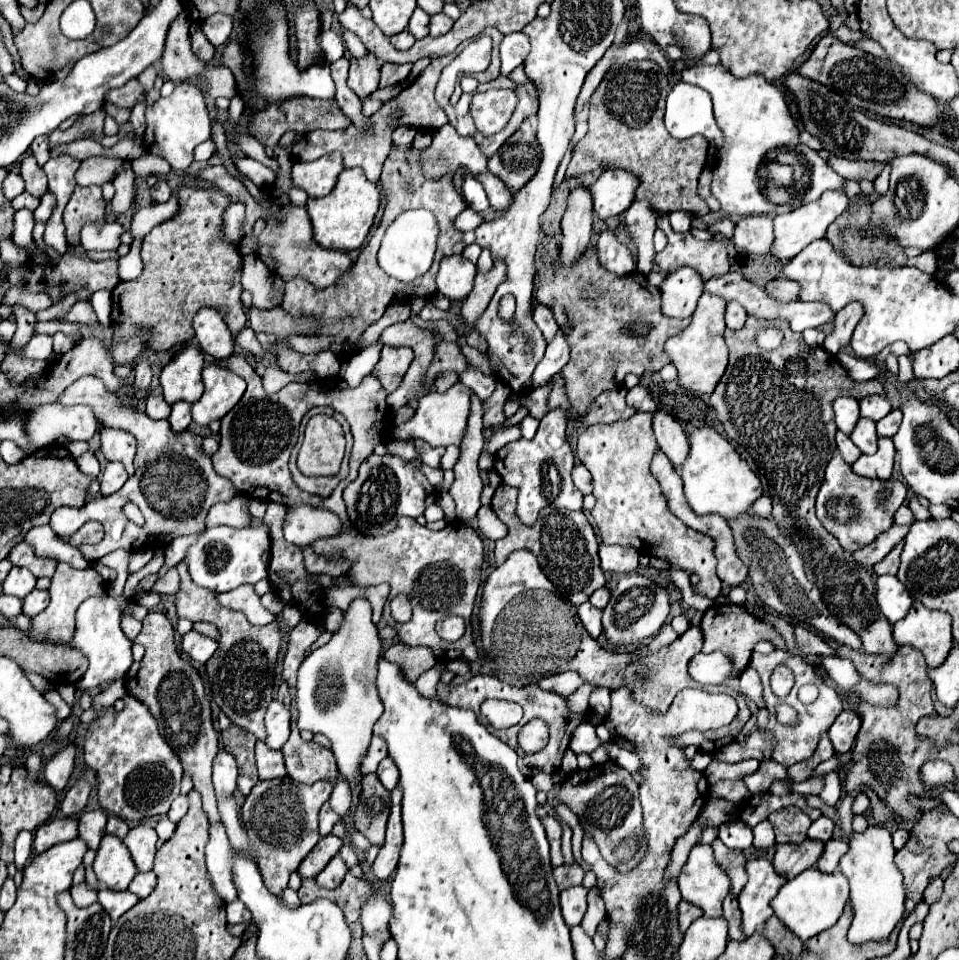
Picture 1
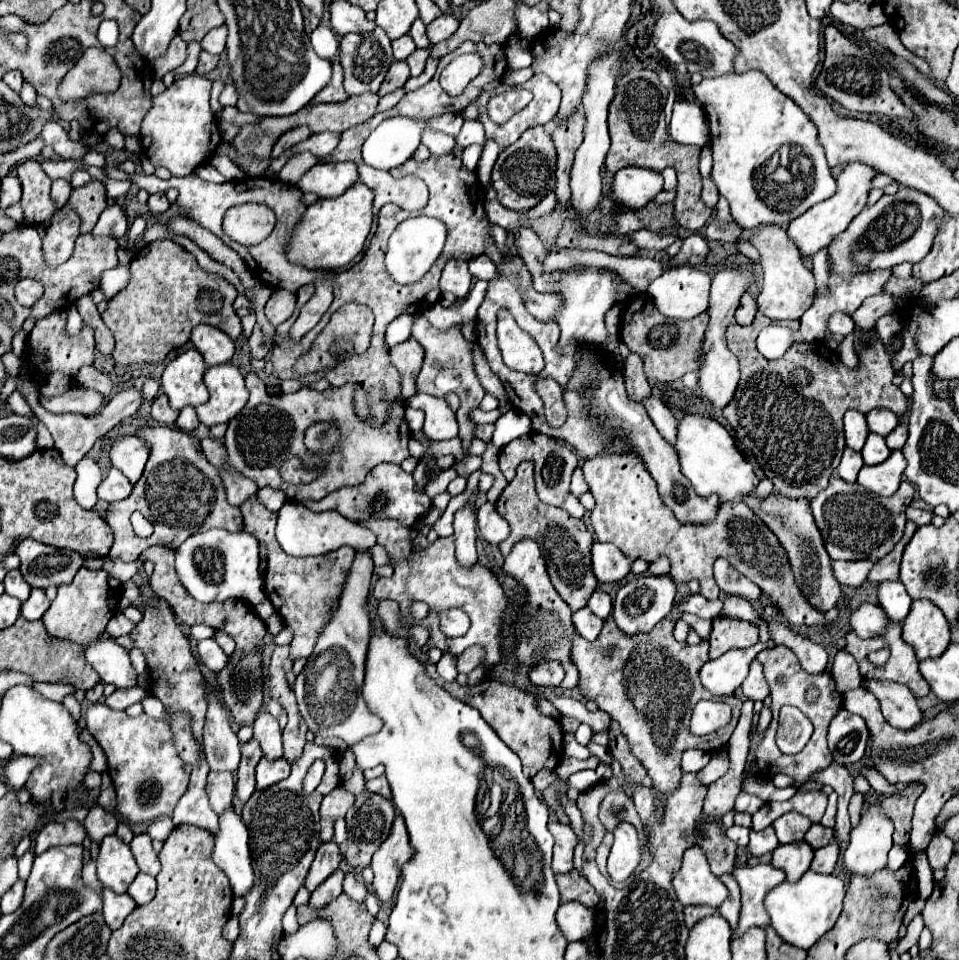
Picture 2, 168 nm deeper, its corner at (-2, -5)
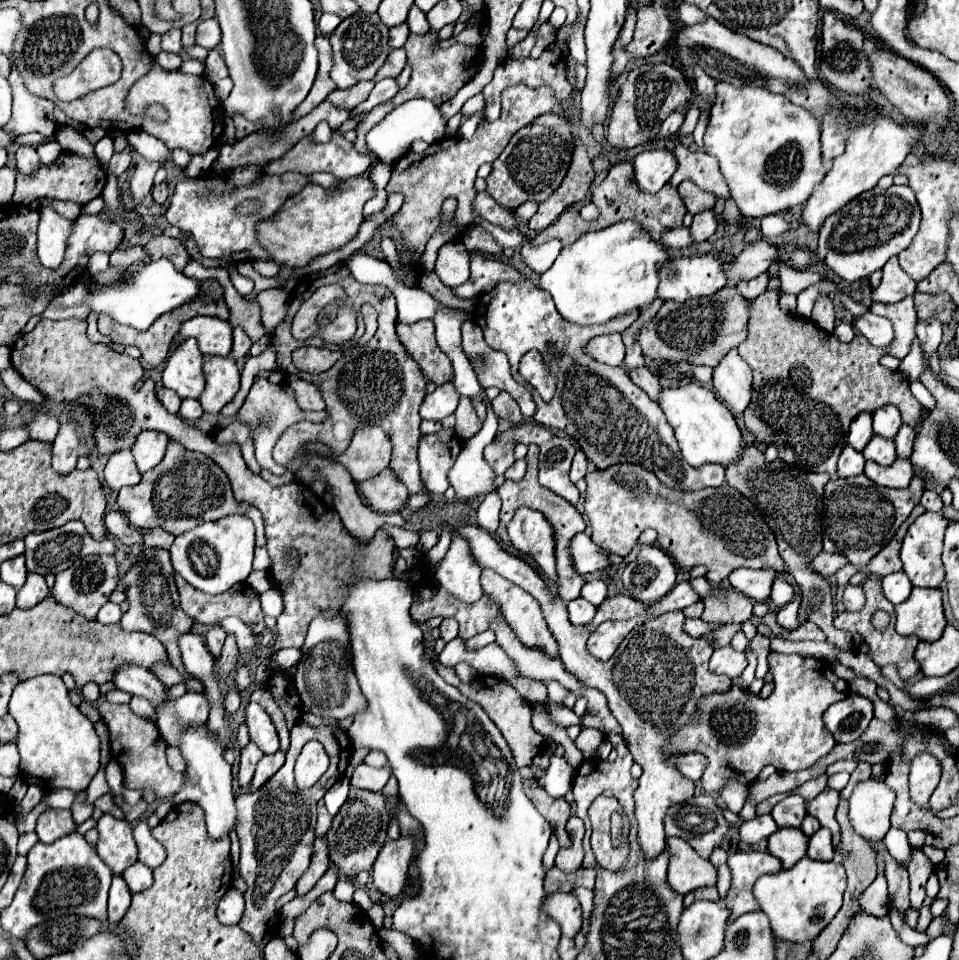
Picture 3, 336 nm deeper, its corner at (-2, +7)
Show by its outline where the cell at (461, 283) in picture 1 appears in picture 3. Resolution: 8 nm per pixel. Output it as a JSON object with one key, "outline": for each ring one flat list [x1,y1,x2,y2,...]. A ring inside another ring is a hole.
{"outline":[[449,242,439,248,435,272,449,288,461,286,469,278,469,252,461,242]]}

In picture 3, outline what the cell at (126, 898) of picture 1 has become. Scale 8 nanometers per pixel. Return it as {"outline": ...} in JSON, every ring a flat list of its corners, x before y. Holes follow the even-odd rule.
{"outline":[[113,876,113,884,109,890,109,922,119,924,131,904,131,892,121,876]]}

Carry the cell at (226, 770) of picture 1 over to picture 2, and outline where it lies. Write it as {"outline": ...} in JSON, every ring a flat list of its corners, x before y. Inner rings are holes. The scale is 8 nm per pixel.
{"outline":[[205,684,207,690,207,722,203,730,203,752,207,758,207,764,213,772,237,772,239,766,239,740,237,734,231,728,231,722,227,718,227,710,223,704,211,694,211,686]]}

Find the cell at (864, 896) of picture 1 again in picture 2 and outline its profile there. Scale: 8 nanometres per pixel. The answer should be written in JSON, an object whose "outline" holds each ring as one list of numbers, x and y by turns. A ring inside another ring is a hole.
{"outline":[[871,806,861,814,861,822,857,828,851,830,851,842,843,854,843,866,847,868,849,874,857,874,863,878,871,878,875,872,883,870,887,864,887,854,893,846,891,840,893,834,893,824,889,818,883,816,879,806]]}

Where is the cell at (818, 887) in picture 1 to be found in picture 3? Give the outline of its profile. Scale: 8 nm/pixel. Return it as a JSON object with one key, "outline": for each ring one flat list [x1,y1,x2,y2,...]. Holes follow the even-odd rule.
{"outline":[[805,856,789,870,759,876,753,886,753,894,761,910,769,916,775,938,805,944,815,940,821,930,835,918,843,904,845,886,847,878,841,862,821,862]]}

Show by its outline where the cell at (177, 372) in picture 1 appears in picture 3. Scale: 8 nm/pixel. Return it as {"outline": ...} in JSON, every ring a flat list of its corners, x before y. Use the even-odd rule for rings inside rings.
{"outline":[[193,338,185,340,167,360,163,370,163,384,179,394,179,398,199,398,205,390,205,376,201,372,203,354]]}

